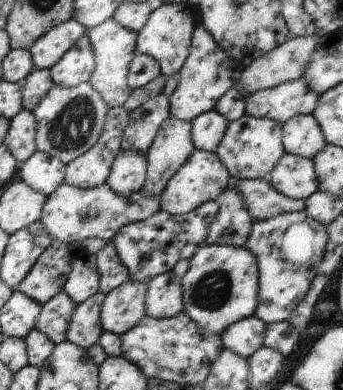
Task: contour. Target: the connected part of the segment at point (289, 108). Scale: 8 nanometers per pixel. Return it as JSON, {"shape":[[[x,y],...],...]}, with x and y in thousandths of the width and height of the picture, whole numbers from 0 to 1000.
{"shape":[[[886,205],[840,208],[714,249],[717,295],[825,321],[860,297],[904,292],[921,277],[927,251]]]}

